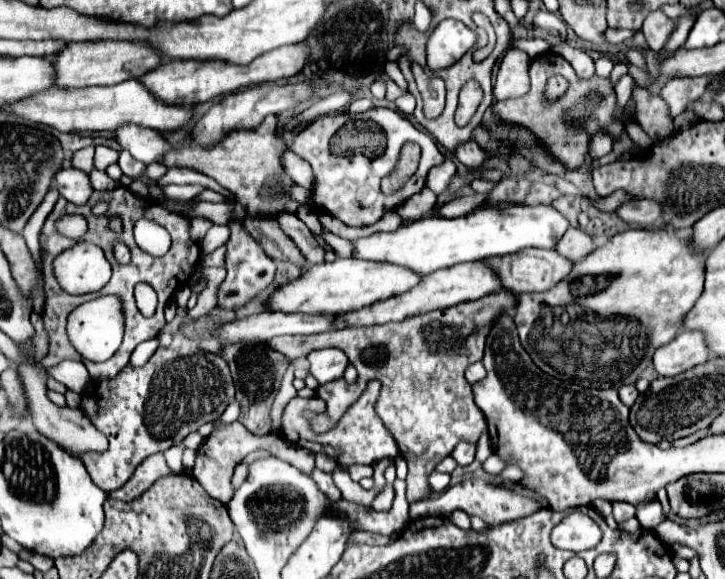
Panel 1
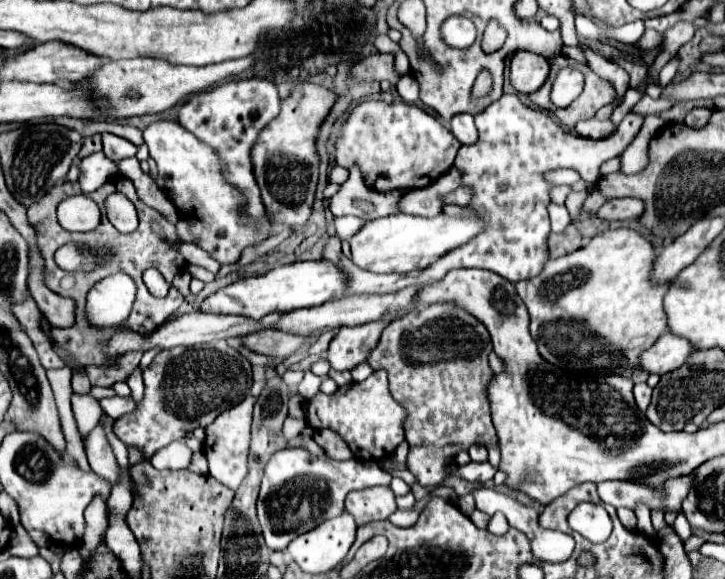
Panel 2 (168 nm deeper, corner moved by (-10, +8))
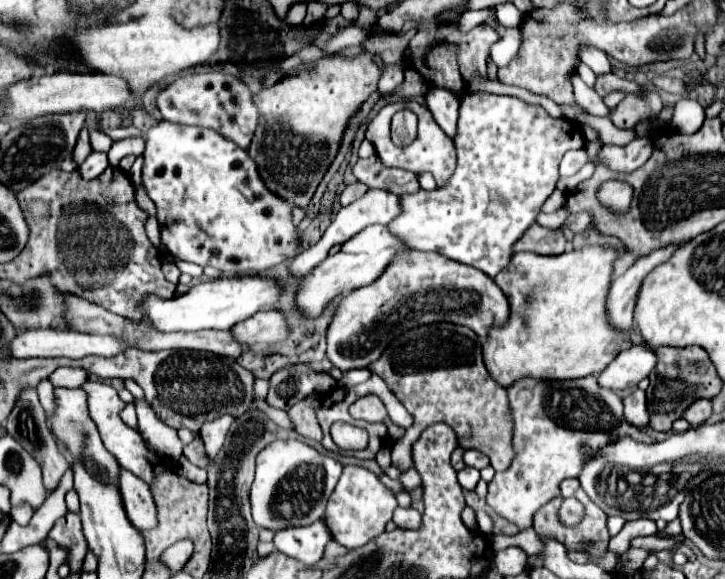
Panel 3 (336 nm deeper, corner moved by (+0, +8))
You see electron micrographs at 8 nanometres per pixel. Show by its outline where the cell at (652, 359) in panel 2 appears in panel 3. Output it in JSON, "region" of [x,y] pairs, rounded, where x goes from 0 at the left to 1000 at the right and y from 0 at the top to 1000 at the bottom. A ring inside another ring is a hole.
{"region":[[[895,598],[859,601],[851,618],[823,649],[823,663],[840,674],[876,670],[903,636],[906,618]]]}

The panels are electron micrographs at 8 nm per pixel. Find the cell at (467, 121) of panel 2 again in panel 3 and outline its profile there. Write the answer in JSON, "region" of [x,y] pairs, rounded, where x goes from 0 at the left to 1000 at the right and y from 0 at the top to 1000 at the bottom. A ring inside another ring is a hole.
{"region":[[[592,149],[586,173],[589,173],[589,187],[594,190],[600,211],[608,218],[608,225],[619,238],[625,238],[625,231],[630,225],[630,190],[633,190],[630,166],[614,152]]]}

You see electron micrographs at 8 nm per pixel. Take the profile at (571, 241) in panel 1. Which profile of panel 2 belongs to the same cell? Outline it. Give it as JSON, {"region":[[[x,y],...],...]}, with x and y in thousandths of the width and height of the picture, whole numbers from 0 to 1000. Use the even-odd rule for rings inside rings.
{"region":[[[785,387],[777,404],[760,404],[757,408],[757,425],[760,425],[760,446],[771,446],[779,439],[788,439],[799,432],[804,421],[801,401],[793,394],[793,387]]]}

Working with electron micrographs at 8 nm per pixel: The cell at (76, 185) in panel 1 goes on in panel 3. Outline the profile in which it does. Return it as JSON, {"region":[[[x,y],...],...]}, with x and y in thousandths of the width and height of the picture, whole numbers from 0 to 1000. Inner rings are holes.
{"region":[[[126,263],[123,273],[109,287],[109,297],[114,307],[126,311],[126,307],[134,307],[148,287],[150,287],[150,276],[145,263]]]}

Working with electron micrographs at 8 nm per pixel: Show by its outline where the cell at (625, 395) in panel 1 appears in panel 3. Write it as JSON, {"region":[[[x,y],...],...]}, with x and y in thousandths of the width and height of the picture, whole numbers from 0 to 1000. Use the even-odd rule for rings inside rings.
{"region":[[[876,674],[868,684],[859,687],[859,718],[865,729],[870,729],[879,739],[890,739],[895,732],[895,712],[892,712],[892,687],[887,674]]]}

